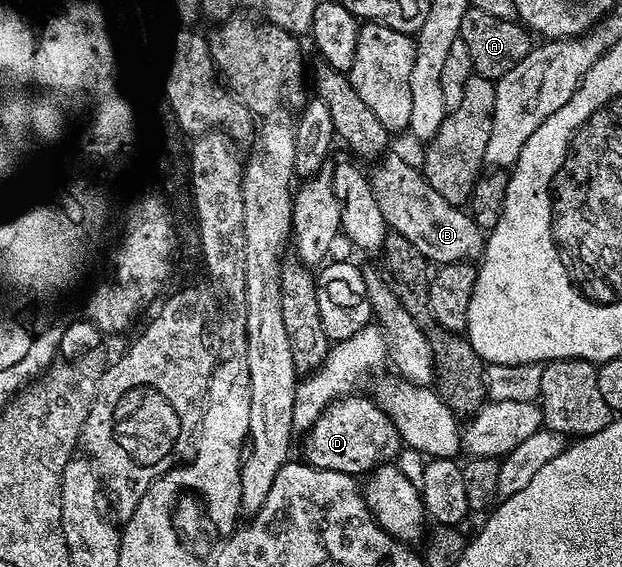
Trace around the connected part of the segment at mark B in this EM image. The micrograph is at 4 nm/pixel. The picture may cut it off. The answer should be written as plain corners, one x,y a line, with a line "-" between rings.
389,153
383,159
385,162
370,174
372,191
378,200
378,208
382,208
382,216
388,222
389,227
395,233
406,236
406,240
410,240
410,244
414,244
414,248
418,248
418,252
422,252
422,256
427,258
429,263
445,266
451,262
472,262
479,259
484,253
486,238
483,233
478,232
477,224
471,213
467,209
442,200
442,196
438,196
438,192
430,188
430,184
417,167
415,170
406,159
391,154

